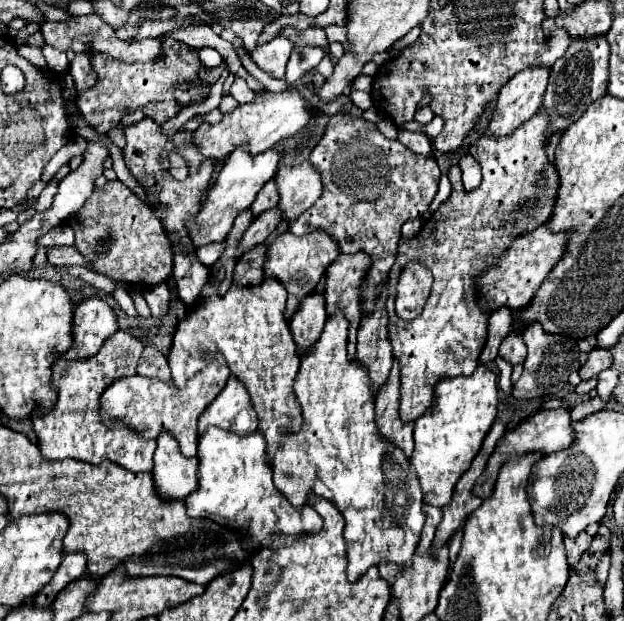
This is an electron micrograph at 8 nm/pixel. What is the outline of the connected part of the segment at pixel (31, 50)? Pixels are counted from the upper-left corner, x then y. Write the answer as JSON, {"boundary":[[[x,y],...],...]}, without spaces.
{"boundary":[[[21,44],[21,46],[17,46],[17,54],[19,54],[21,58],[29,60],[31,64],[41,66],[41,68],[45,68],[45,66],[47,66],[47,64],[45,64],[45,58],[43,58],[43,54],[41,54],[41,48],[37,48],[37,46]]]}

